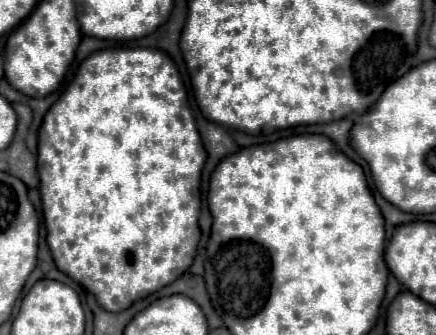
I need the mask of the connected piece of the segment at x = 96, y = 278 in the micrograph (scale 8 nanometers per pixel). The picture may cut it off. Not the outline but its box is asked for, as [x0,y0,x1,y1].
[37,48,205,312]

